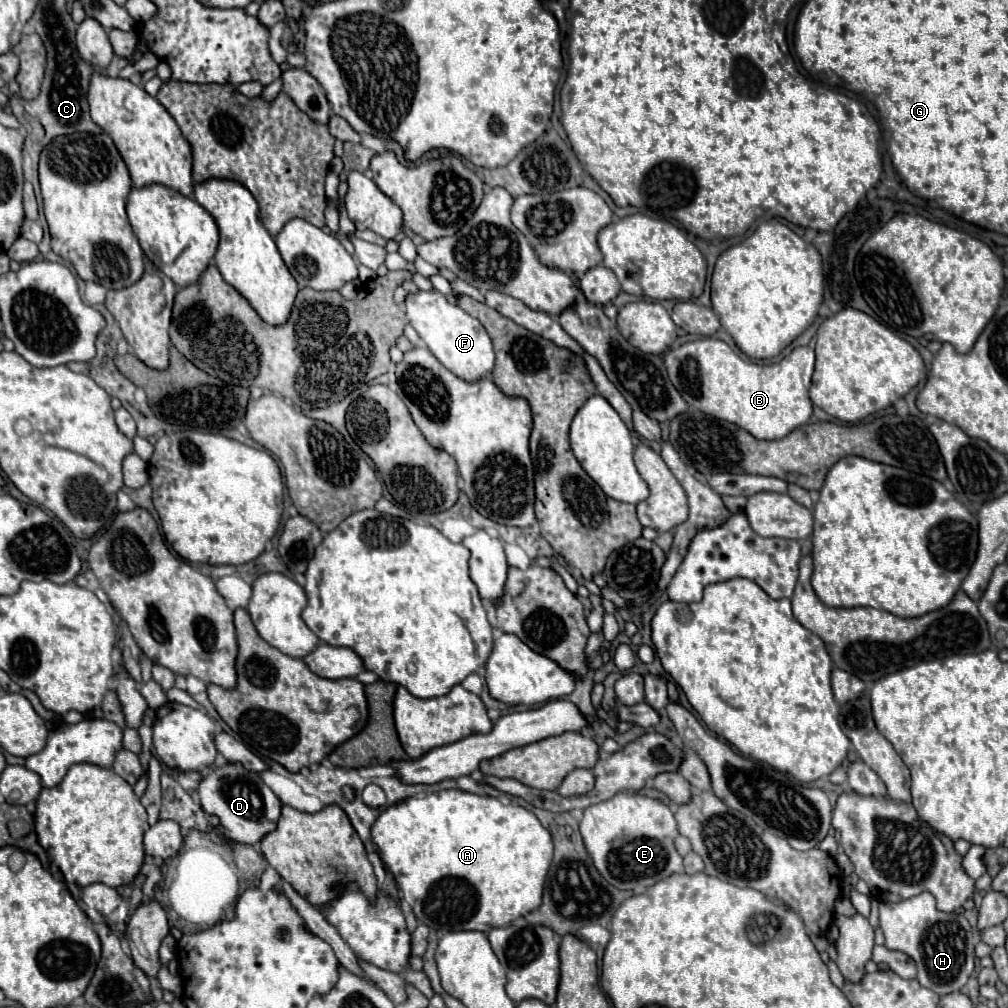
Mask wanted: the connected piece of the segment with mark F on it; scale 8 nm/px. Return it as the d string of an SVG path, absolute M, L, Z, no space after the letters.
M420 291L406 297L406 315L410 325L418 331L420 339L432 351L432 355L456 377L474 383L488 377L494 369L492 341L482 323L468 315L464 309L450 305L440 291Z

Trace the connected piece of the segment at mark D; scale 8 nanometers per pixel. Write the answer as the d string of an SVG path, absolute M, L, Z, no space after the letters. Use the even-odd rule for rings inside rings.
M232 763L208 771L198 787L198 797L202 809L208 815L216 815L220 819L220 833L236 843L260 843L266 833L272 833L276 829L282 811L280 799L258 777L258 773L250 773L242 765Z

